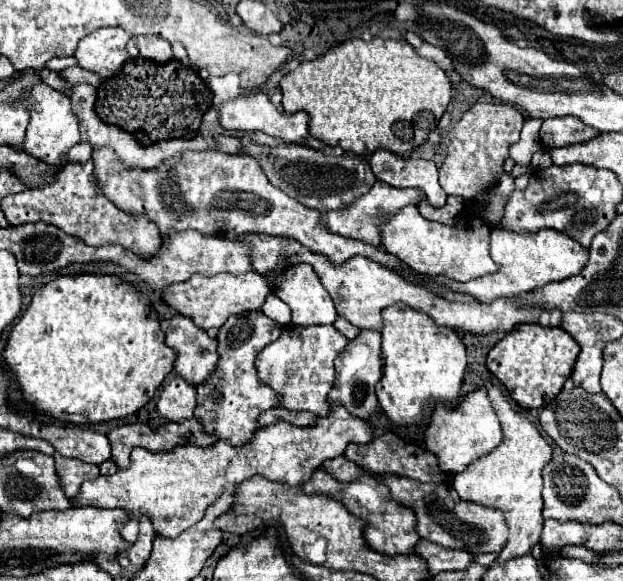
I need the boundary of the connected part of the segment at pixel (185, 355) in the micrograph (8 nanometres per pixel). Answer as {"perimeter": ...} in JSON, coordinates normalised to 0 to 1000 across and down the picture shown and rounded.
{"perimeter":[[[281,542],[268,556],[265,587],[284,608],[284,621],[278,632],[281,642],[294,649],[303,663],[316,666],[319,659],[329,659],[335,645],[342,645],[352,625],[348,583],[313,563],[307,549]]]}

